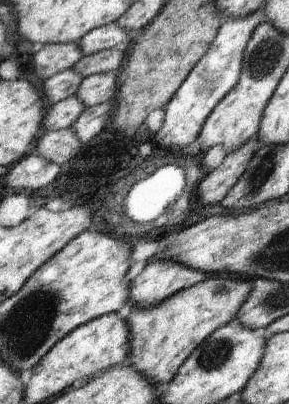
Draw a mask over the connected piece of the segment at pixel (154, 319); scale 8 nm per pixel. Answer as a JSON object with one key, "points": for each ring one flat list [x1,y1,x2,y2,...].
{"points":[[211,277,198,280,196,285,152,304,150,309,125,305,118,313,129,327,131,351,127,363,155,386,172,381,183,363,207,337,237,317,253,289,252,281,249,278,244,280]]}

